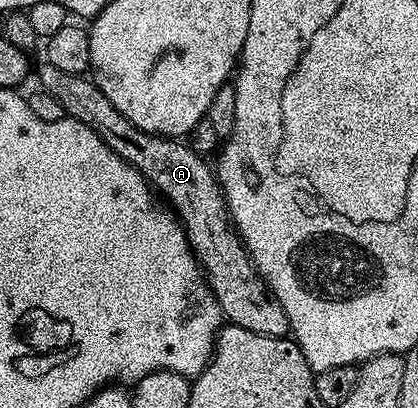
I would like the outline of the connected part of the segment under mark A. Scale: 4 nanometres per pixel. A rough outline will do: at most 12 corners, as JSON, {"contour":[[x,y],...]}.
{"contour":[[36,67],[174,211],[230,325],[288,337],[212,163],[129,123],[94,79]]}

